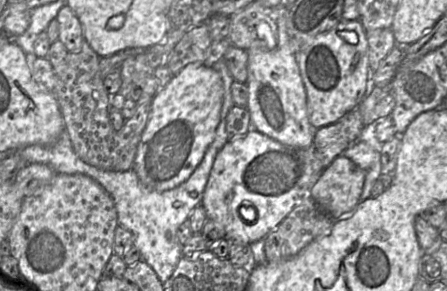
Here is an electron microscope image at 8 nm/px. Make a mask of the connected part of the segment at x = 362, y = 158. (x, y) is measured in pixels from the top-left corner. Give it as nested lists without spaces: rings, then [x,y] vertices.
[[[358,140],[345,149],[342,155],[353,161],[365,172],[360,200],[371,197],[371,189],[381,175],[380,153],[367,142]]]

